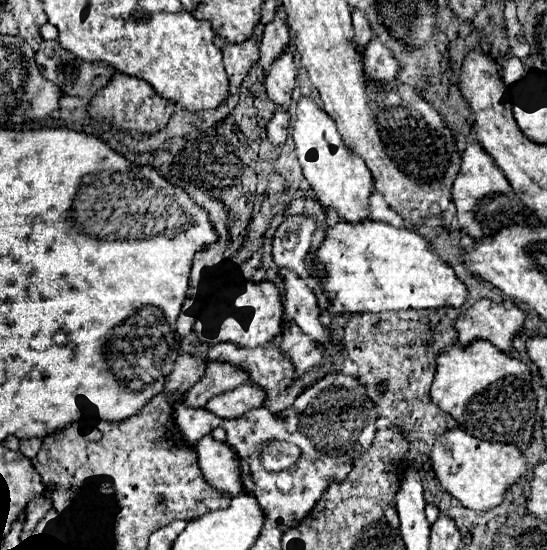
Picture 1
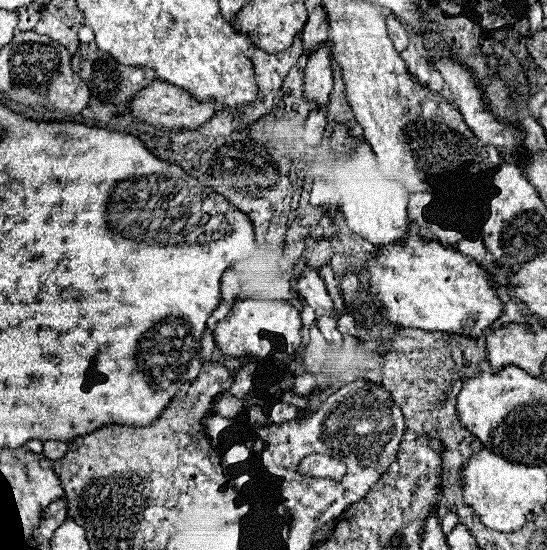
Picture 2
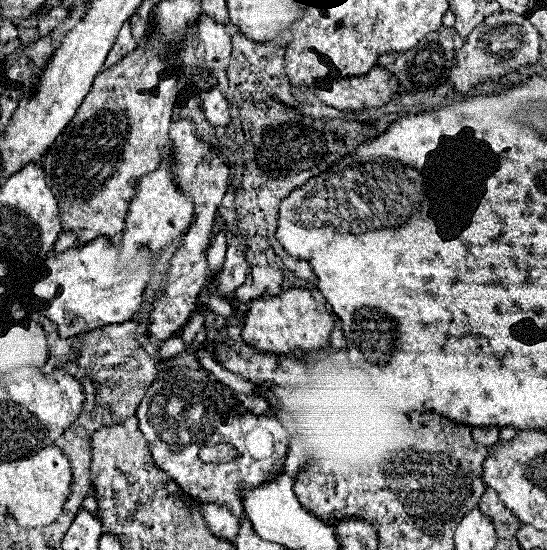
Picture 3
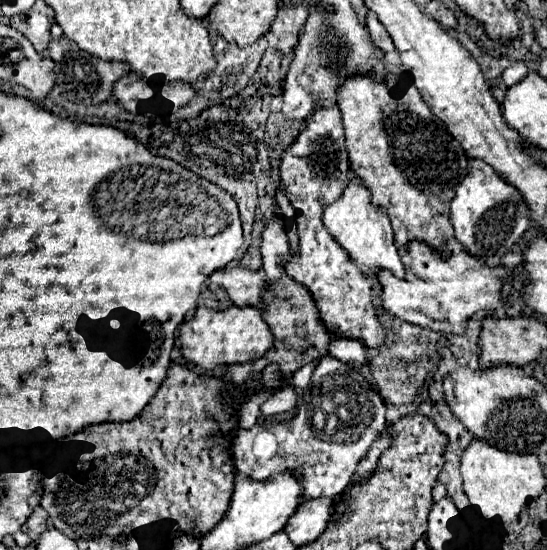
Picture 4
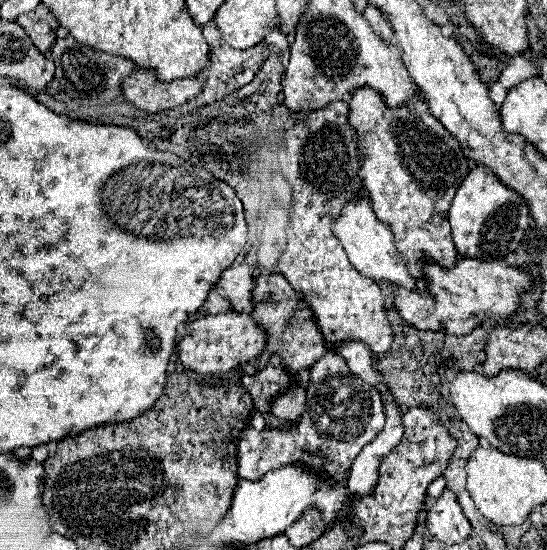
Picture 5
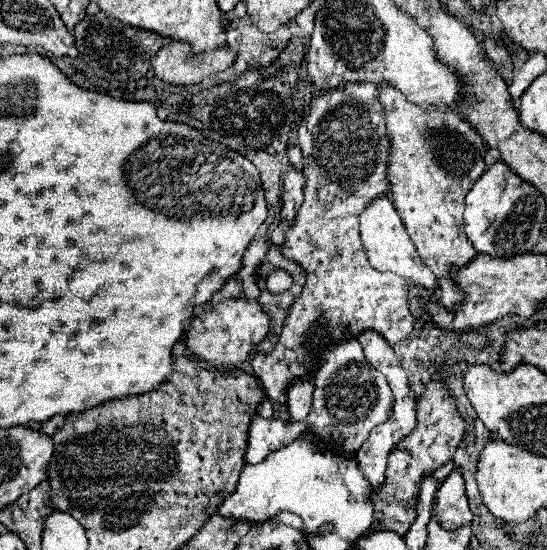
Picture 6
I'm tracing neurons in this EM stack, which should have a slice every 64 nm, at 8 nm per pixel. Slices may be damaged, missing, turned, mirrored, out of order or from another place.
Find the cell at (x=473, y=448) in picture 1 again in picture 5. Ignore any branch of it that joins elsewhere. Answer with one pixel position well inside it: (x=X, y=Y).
(x=506, y=489)

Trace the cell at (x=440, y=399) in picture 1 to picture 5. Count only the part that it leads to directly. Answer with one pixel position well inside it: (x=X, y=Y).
(x=516, y=414)

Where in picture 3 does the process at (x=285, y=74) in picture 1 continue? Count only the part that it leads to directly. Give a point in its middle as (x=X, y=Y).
(x=215, y=37)

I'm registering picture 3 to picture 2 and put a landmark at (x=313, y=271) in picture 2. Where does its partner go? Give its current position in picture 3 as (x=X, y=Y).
(x=227, y=259)

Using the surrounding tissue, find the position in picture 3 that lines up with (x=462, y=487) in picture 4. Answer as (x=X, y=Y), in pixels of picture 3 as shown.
(x=64, y=495)

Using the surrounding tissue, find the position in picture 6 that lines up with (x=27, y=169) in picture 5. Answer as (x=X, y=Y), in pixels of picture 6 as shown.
(x=45, y=142)

